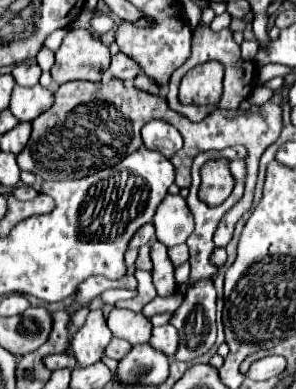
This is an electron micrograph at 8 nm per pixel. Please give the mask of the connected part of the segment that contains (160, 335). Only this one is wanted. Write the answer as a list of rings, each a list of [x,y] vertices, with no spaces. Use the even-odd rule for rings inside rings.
[[[169,323],[163,327],[155,327],[149,341],[151,347],[155,347],[157,351],[163,351],[167,357],[173,357],[177,353],[177,343],[179,343],[177,329]]]

